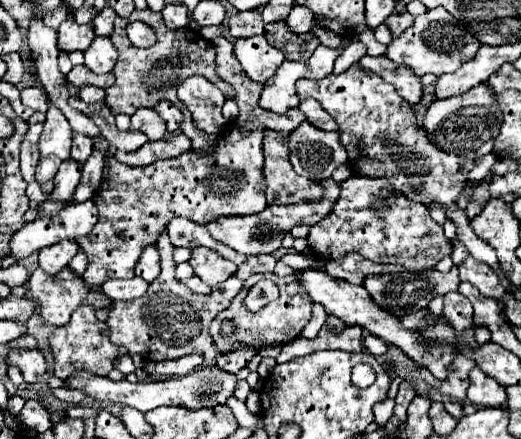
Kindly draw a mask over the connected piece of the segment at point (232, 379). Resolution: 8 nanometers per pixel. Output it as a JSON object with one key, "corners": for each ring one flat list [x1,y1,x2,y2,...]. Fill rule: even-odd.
{"corners":[[206,363,204,369,196,369,184,377,172,377,172,379,164,379,164,381,146,381,146,383,128,383,126,379,112,381,110,377,90,375,90,371,74,371,74,375,70,375,66,379,66,387,84,391,88,397,92,397,96,401,122,403,122,405,130,405,142,413,148,413,160,405,180,405,180,407,188,407,188,409,200,409,200,407,214,407,218,403,226,403,226,399,232,397,234,389,236,389,236,375,218,369,214,363]]}

